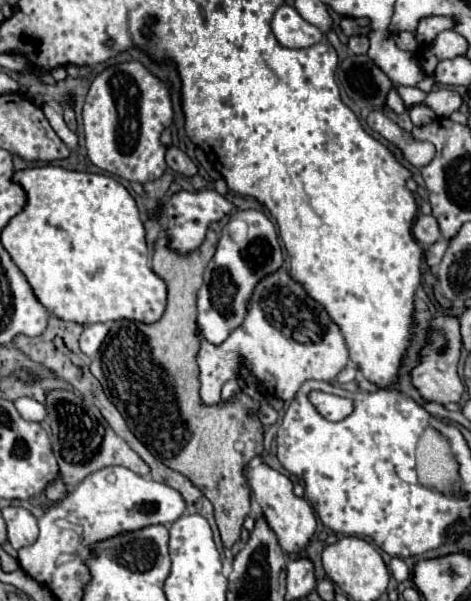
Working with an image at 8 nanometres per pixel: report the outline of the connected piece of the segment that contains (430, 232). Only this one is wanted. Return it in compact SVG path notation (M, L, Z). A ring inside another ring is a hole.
M421 215L421 217L417 217L417 221L413 225L413 235L415 235L415 239L423 247L429 247L431 243L439 241L441 239L441 231L439 231L437 219L433 215Z

